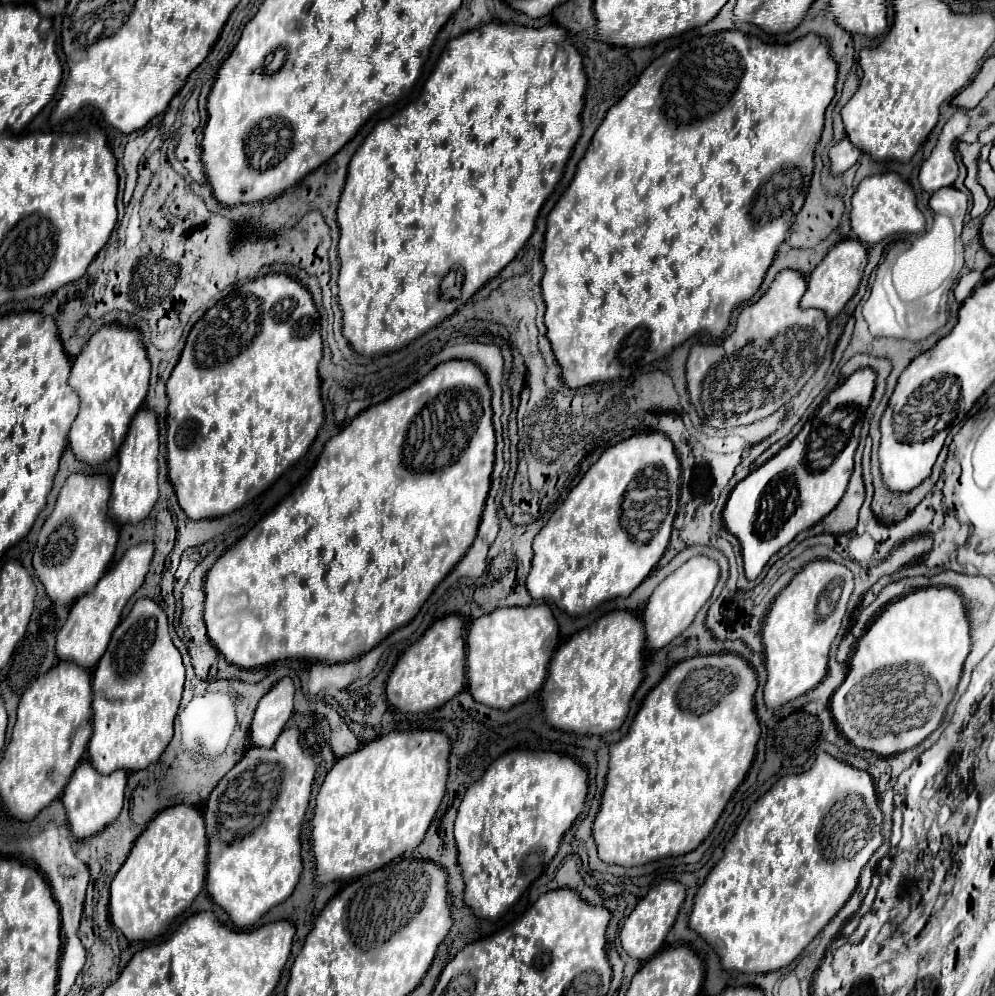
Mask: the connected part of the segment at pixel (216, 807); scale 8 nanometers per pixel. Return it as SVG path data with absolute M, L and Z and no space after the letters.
M292 726L278 736L272 748L250 748L206 802L206 890L240 928L258 922L272 906L284 902L298 884L302 874L300 830L314 774L316 764L302 750L298 730Z

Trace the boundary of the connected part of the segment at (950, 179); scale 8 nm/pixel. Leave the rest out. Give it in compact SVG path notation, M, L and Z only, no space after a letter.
M958 110L942 128L938 142L932 150L932 154L922 162L920 168L920 186L926 192L936 192L938 188L952 186L958 176L958 164L956 164L956 144L958 138L968 130L968 116Z

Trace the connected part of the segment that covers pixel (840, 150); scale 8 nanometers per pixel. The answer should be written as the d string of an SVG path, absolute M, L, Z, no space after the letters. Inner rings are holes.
M842 138L838 144L830 148L830 174L840 176L850 166L854 166L860 158L860 148L854 146L848 138Z

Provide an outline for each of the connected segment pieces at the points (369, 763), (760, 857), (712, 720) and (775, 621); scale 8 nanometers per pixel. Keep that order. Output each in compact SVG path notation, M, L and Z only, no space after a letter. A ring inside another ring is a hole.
M396 730L368 742L350 756L338 758L320 786L312 816L310 840L316 862L316 884L324 886L328 882L350 882L390 864L404 852L414 850L424 840L424 834L442 802L448 778L448 754L450 740L444 732Z
M820 752L814 766L802 774L780 778L760 796L736 834L724 848L724 856L696 892L690 928L698 932L718 954L724 970L766 974L788 966L832 920L858 886L858 876L876 848L882 844L882 812L868 772Z
M710 654L710 656L694 656L688 660L678 662L674 668L668 670L668 674L648 692L644 698L638 714L634 716L628 734L618 740L616 744L610 746L610 764L608 764L608 774L606 774L606 788L602 794L602 804L596 814L594 826L592 826L592 836L598 846L598 856L606 864L618 864L618 866L644 866L648 862L666 858L666 856L680 856L692 852L714 828L716 820L720 818L724 806L728 804L730 796L736 792L736 788L742 784L746 778L746 772L754 760L756 754L756 742L760 738L760 726L758 718L754 712L754 692L758 688L756 674L752 666L736 656L736 654Z
M814 560L806 564L776 596L762 628L768 672L764 704L768 708L780 708L782 704L812 690L824 678L830 646L840 628L852 588L852 572L846 566L830 560Z

